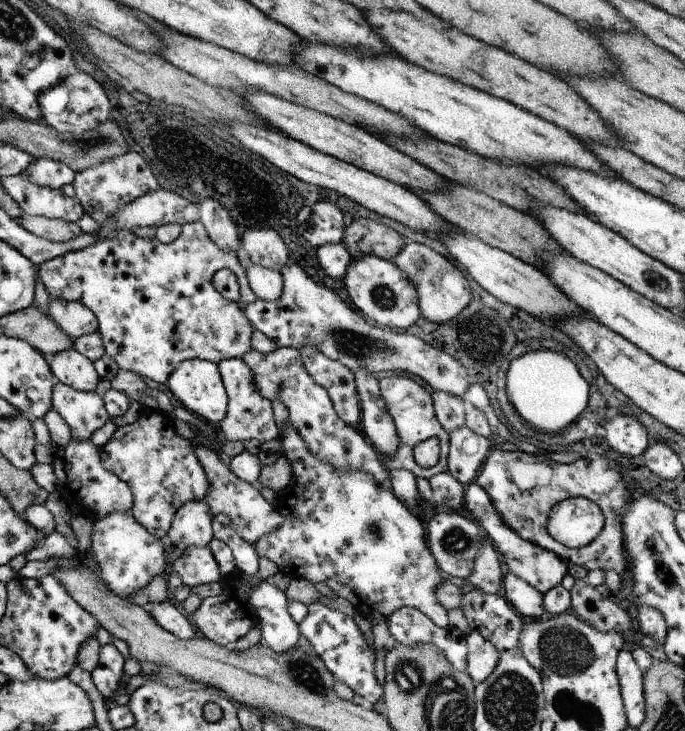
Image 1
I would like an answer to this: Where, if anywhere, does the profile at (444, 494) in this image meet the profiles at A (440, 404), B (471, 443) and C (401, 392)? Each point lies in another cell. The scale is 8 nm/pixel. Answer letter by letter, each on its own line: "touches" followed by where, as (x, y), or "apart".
A: apart
B: touches (455, 478)
C: touches (437, 473)

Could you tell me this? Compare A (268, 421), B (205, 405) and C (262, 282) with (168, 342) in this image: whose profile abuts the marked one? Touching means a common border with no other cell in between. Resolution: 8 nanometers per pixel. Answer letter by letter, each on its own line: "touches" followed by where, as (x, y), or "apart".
A: touches (229, 358)
B: touches (191, 359)
C: touches (249, 285)

